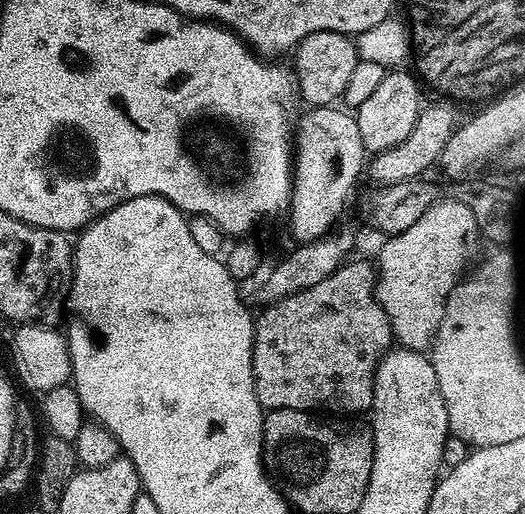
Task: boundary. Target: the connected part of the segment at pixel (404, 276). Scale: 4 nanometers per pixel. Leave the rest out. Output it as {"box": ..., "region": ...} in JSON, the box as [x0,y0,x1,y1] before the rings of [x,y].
{"box":[374,201,470,352],"region":[[[440,201],[426,209],[414,225],[384,239],[374,296],[401,348],[423,352],[431,344],[440,318],[444,316],[448,295],[466,271],[468,227],[470,216],[467,208],[453,201]]]}

